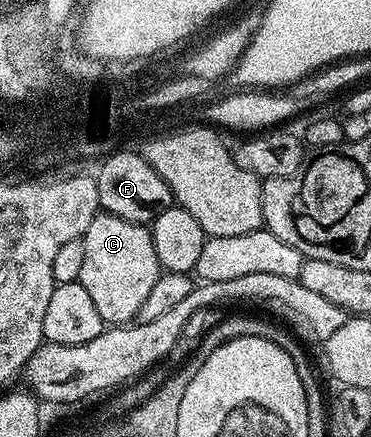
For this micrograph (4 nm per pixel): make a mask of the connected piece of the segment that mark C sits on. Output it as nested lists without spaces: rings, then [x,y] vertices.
[[[100,212],[94,220],[90,220],[90,228],[85,232],[83,239],[86,253],[78,281],[82,284],[82,288],[86,288],[90,300],[94,300],[94,308],[98,308],[98,316],[102,316],[105,324],[131,323],[135,319],[138,308],[142,308],[150,288],[154,288],[162,273],[160,261],[154,252],[151,229],[139,222],[122,220],[113,214]]]

